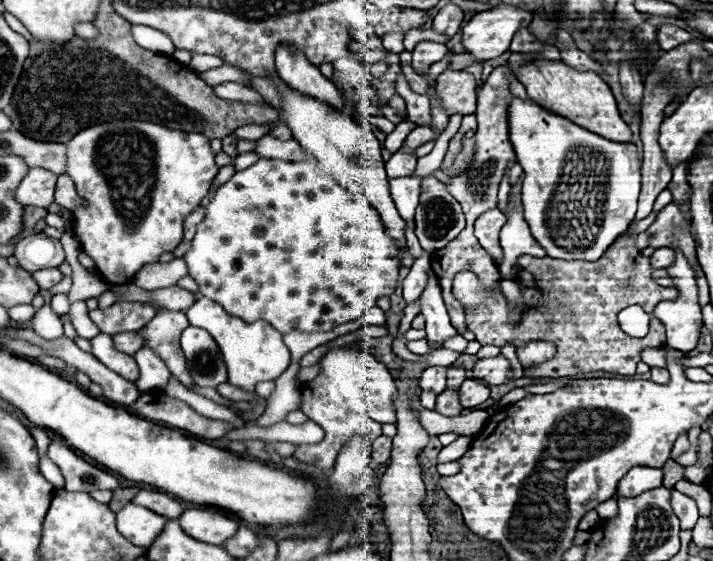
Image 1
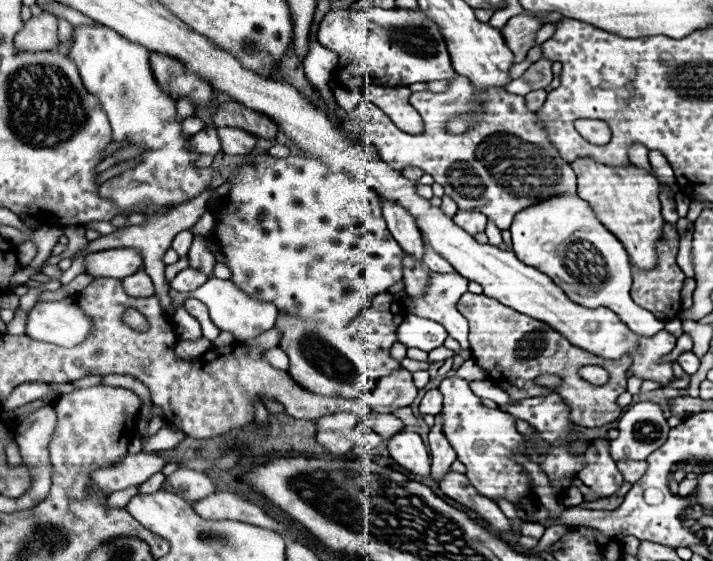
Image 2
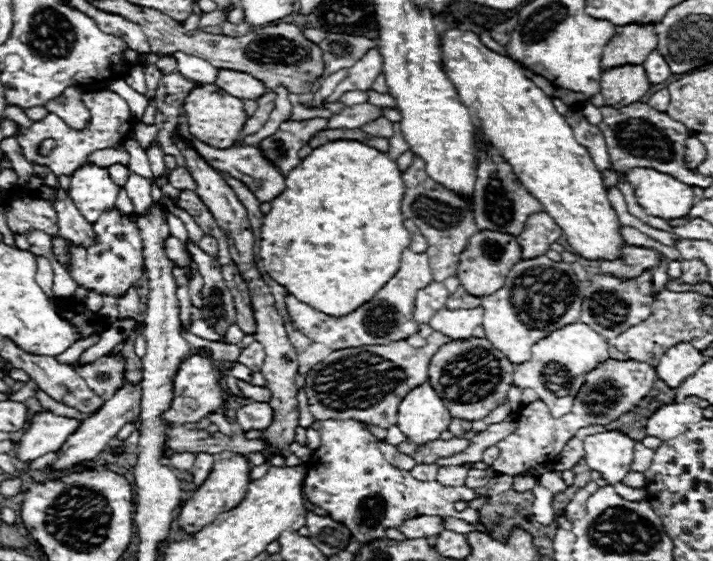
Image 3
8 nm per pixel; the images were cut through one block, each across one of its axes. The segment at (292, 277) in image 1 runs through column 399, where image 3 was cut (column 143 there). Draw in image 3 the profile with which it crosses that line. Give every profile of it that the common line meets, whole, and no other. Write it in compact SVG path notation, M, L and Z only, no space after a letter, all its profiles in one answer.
M118 208L102 212L102 216L92 224L96 240L84 248L70 244L68 248L68 274L84 290L94 290L98 294L110 294L116 298L126 296L128 288L140 288L144 276L144 246L138 226L124 216Z

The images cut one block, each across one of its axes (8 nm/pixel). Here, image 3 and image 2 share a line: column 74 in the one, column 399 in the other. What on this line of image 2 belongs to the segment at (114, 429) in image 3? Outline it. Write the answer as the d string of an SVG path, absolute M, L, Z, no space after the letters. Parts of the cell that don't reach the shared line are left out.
M404 428L398 434L388 438L388 452L390 456L404 466L406 470L418 474L418 476L428 476L430 474L430 462L428 462L428 452L422 442L422 438Z

